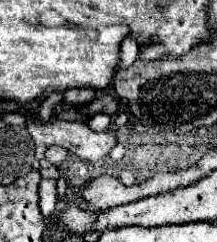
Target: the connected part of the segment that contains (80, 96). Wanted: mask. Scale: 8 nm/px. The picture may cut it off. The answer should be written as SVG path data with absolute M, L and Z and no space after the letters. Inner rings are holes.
M67 89L67 91L63 93L63 99L65 99L67 103L85 105L85 103L93 101L93 99L95 99L95 95L97 95L97 91L95 91L95 89Z

